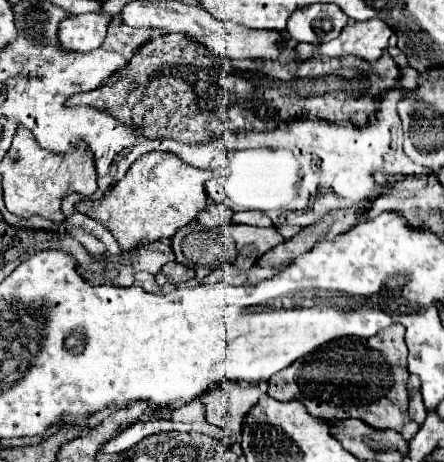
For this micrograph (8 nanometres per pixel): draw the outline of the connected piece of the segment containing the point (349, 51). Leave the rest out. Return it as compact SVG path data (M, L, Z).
M369 19L365 23L353 21L345 25L345 31L329 43L319 47L321 55L339 57L339 55L357 55L367 61L375 61L387 49L387 41L393 35L393 29L381 19Z

